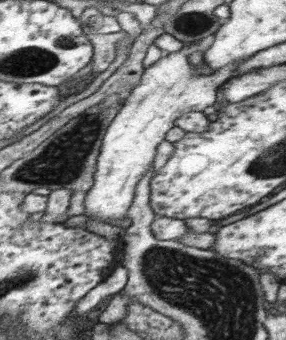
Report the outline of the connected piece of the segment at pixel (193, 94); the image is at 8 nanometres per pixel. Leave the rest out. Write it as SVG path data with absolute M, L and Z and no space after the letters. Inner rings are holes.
M212 37L199 42L184 43L179 51L165 53L153 65L144 68L140 83L123 99L123 104L109 123L104 134L100 153L97 157L94 183L84 199L87 221L109 222L127 216L129 207L136 195L136 184L142 179L148 168L152 167L156 147L165 139L166 132L176 125L178 117L188 112L202 112L210 105L217 106L218 88L234 75L234 69L244 60L236 60L228 67L218 68L209 75L196 74L190 63L190 55L205 51L210 47Z

